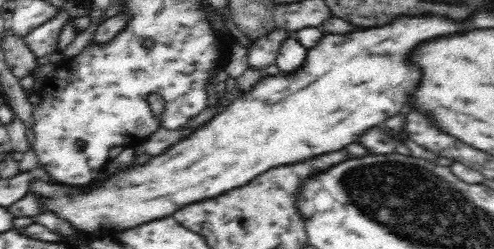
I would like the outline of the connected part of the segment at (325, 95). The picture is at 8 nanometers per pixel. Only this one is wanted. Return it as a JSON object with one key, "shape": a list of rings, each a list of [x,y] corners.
{"shape":[[[402,18],[392,26],[370,28],[356,34],[324,34],[317,45],[308,50],[307,61],[298,68],[298,72],[263,77],[251,90],[242,92],[233,103],[220,109],[196,134],[192,134],[188,140],[178,142],[164,156],[156,156],[150,164],[118,174],[104,188],[96,188],[90,194],[80,194],[76,188],[45,182],[34,182],[28,191],[34,191],[44,199],[43,210],[58,212],[62,218],[68,218],[74,228],[84,232],[94,232],[98,228],[108,228],[114,232],[164,218],[181,206],[196,202],[204,196],[212,198],[232,188],[244,186],[254,180],[254,176],[274,166],[292,164],[352,144],[360,132],[378,126],[386,118],[398,114],[404,102],[408,102],[412,90],[416,88],[416,82],[420,82],[420,74],[416,74],[416,68],[406,62],[408,52],[428,38],[460,32],[466,28],[468,26],[450,24],[442,18]]]}

